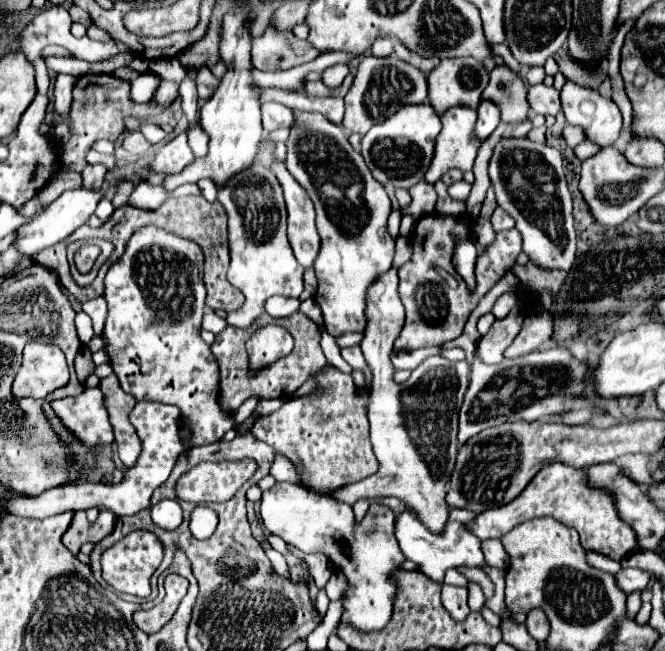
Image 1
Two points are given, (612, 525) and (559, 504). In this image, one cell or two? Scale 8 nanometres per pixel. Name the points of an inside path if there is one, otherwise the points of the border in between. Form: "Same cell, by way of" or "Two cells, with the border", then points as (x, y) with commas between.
Same cell, by way of (585, 511)

